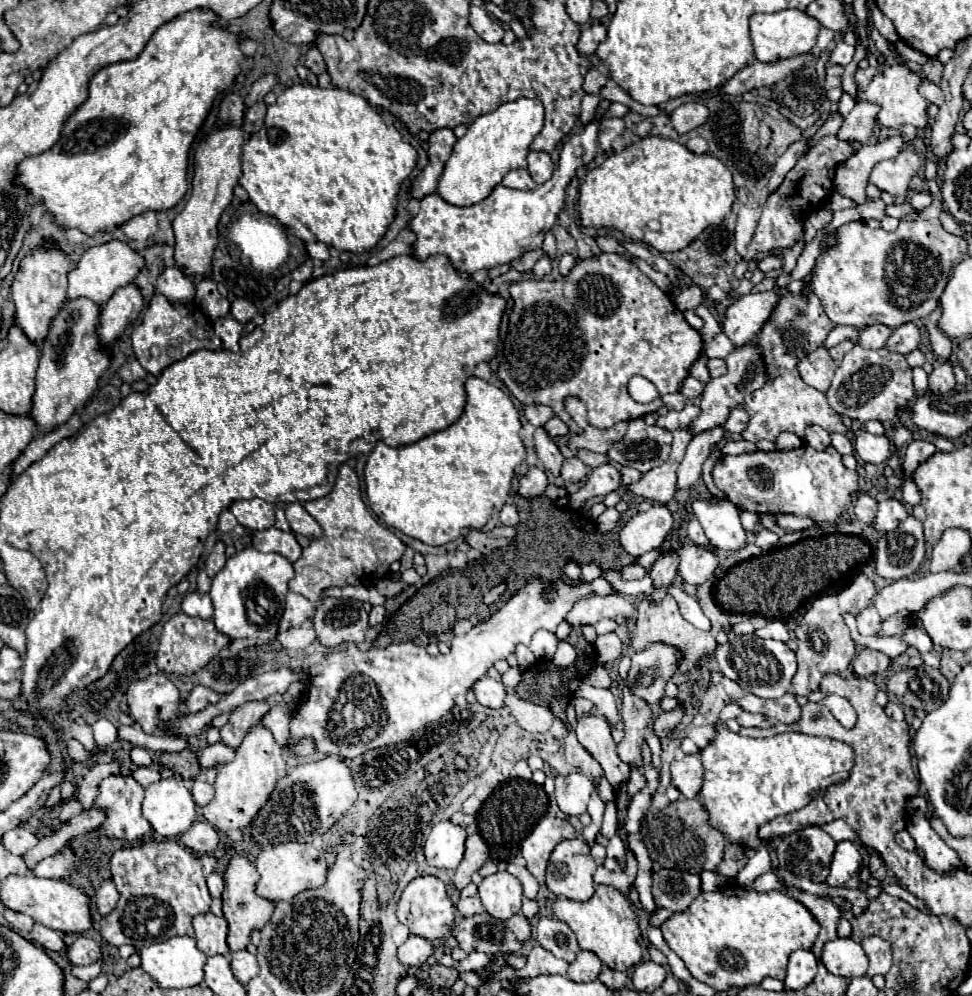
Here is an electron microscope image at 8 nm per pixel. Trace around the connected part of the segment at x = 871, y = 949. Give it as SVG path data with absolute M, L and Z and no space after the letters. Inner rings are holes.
M865 937L861 941L861 947L869 959L867 977L885 975L891 969L891 945L887 945L887 941L881 937Z

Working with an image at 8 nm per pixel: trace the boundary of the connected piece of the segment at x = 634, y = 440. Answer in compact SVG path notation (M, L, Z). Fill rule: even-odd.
M643 419L629 421L625 437L607 451L607 457L613 463L629 465L641 473L659 467L667 461L671 451L671 431L661 427L649 427Z

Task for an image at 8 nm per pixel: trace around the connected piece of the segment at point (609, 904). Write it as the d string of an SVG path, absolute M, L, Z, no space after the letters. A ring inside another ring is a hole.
M597 885L595 895L583 903L571 899L557 899L553 903L553 913L559 921L565 921L575 933L579 947L595 953L603 965L615 971L629 971L641 961L641 931L633 911L633 905L627 895L609 885Z

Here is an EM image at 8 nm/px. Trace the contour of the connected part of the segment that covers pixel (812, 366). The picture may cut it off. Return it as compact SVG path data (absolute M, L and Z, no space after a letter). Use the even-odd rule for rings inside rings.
M819 347L819 349L815 349L813 353L809 353L809 355L797 365L797 369L799 369L801 379L803 379L807 385L819 389L821 393L827 393L827 389L831 387L831 379L833 379L833 373L835 373L837 365L835 365L835 361L831 359L831 355L827 353L827 349Z

